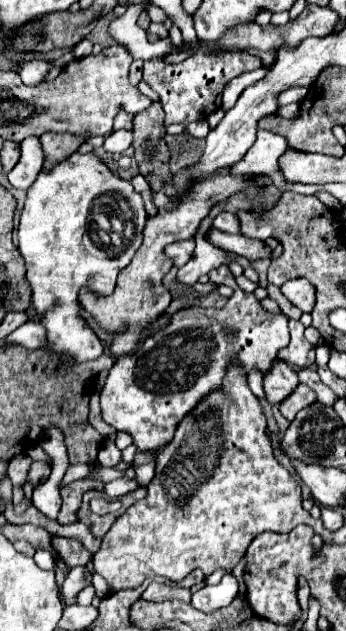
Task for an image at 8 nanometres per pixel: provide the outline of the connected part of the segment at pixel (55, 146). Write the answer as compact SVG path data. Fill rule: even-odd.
M48 132L48 134L40 136L40 142L42 142L42 150L44 150L44 166L42 166L42 170L48 172L58 162L62 162L70 154L74 154L78 150L78 146L84 142L84 138L76 138L72 134Z

